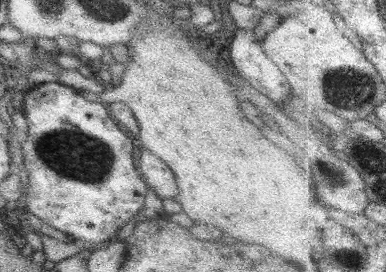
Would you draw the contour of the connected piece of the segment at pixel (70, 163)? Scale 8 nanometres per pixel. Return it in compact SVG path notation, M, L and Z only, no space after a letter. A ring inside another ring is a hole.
M57 81L33 85L28 92L22 94L22 113L27 120L28 131L26 140L20 144L21 155L23 155L23 161L20 166L27 171L28 176L28 183L25 188L27 192L25 196L25 206L27 206L27 210L39 218L40 221L49 224L51 228L55 228L55 230L73 237L74 241L81 241L88 244L89 242L104 242L113 238L116 231L142 208L148 186L142 179L142 176L137 173L135 164L133 164L133 155L136 151L131 143L132 135L127 134L118 127L109 116L106 104L100 101L89 102L89 100L85 100L84 97L85 96L78 90L58 83Z

